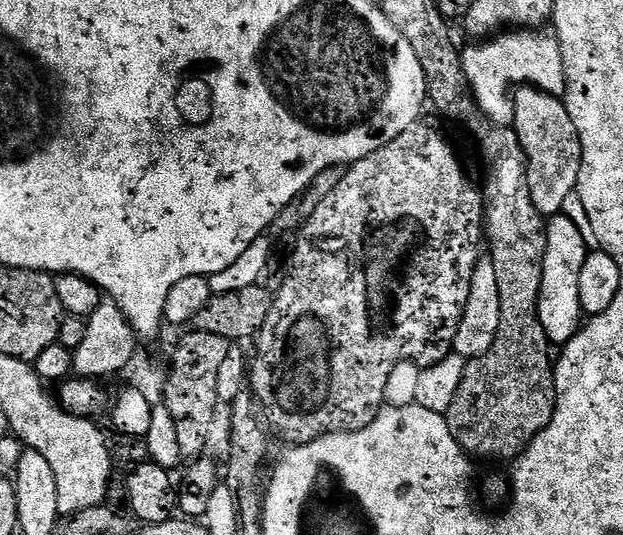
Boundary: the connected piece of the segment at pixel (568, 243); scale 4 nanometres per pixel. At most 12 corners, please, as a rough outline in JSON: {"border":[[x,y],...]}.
{"border":[[546,222],[539,325],[564,345],[583,326],[579,272],[589,256],[579,225]]}

